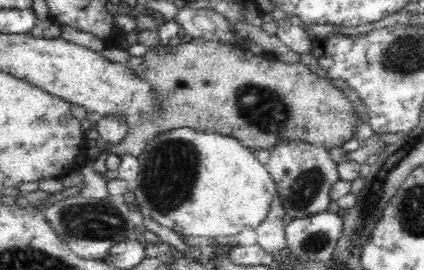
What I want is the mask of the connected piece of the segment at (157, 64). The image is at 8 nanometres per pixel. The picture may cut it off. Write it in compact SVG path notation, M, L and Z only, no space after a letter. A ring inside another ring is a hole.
M191 39L178 46L165 45L152 48L143 55L143 62L134 68L136 76L150 86L150 92L159 109L143 111L137 122L130 121L127 136L109 148L113 154L138 157L156 134L179 127L211 134L231 135L238 138L251 150L269 150L283 142L306 142L325 149L342 146L354 137L359 126L359 118L353 109L353 103L341 89L337 89L327 77L311 72L300 62L284 63L273 52L258 55L255 48L242 48L238 44L211 41L210 39Z

